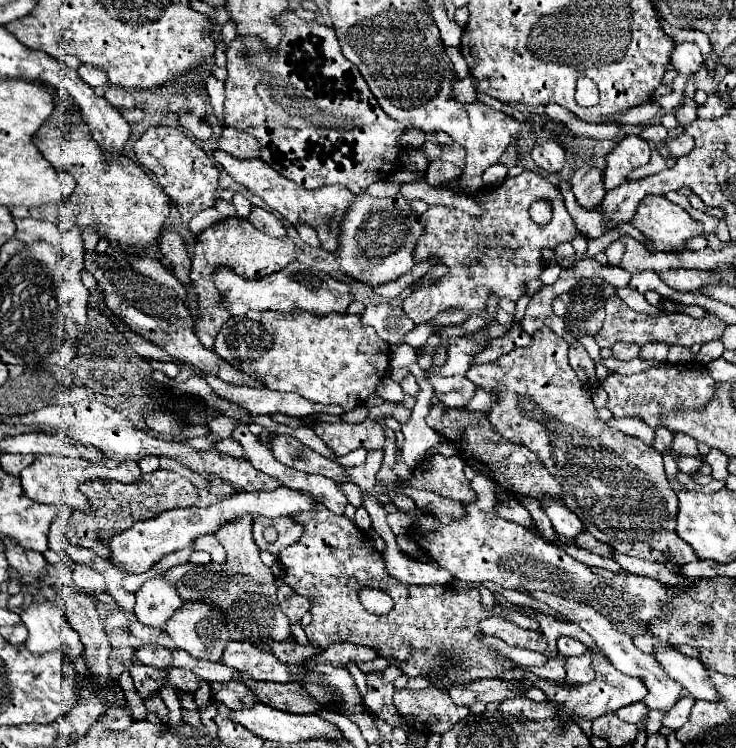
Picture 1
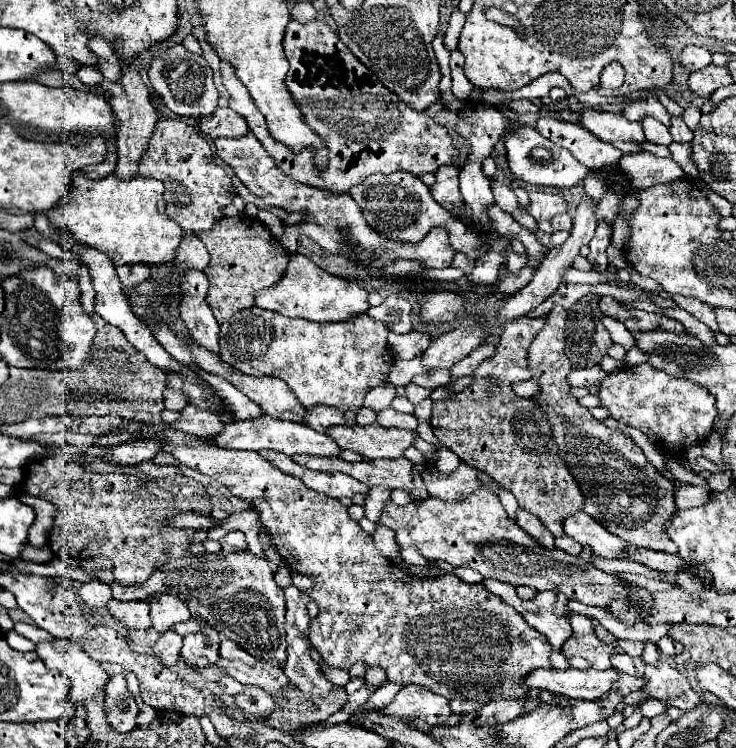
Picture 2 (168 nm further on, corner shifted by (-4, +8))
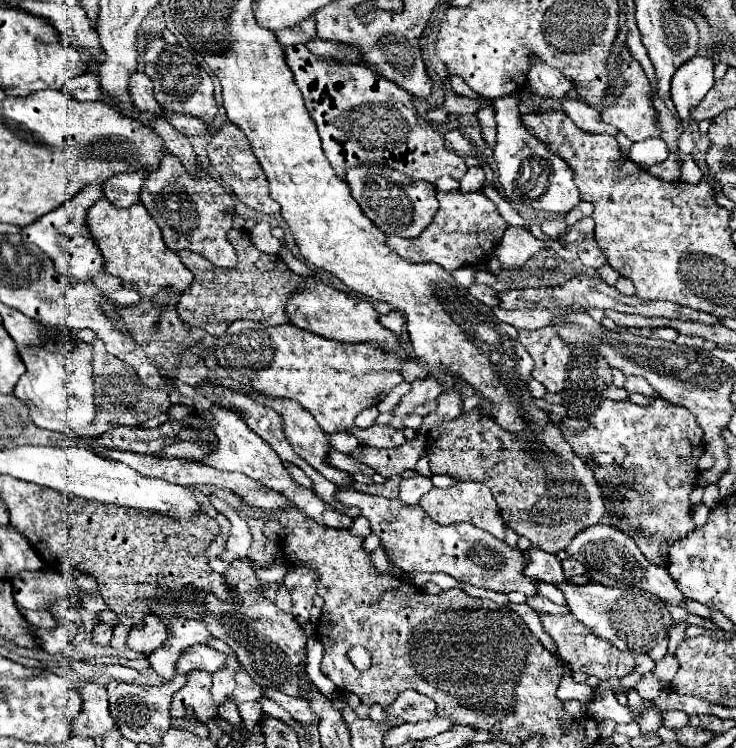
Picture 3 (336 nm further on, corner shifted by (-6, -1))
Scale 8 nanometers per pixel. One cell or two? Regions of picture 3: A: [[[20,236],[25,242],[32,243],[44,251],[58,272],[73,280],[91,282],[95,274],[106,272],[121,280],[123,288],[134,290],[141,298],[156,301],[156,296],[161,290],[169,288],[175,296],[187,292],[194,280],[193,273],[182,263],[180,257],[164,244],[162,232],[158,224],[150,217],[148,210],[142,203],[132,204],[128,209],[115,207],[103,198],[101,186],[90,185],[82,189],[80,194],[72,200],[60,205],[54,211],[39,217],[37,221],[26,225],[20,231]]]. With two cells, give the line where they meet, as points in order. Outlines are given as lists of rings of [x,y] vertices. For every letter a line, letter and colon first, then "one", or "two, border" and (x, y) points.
A: two, border (102, 198), (87, 211), (86, 222), (92, 240), (101, 254), (104, 271)

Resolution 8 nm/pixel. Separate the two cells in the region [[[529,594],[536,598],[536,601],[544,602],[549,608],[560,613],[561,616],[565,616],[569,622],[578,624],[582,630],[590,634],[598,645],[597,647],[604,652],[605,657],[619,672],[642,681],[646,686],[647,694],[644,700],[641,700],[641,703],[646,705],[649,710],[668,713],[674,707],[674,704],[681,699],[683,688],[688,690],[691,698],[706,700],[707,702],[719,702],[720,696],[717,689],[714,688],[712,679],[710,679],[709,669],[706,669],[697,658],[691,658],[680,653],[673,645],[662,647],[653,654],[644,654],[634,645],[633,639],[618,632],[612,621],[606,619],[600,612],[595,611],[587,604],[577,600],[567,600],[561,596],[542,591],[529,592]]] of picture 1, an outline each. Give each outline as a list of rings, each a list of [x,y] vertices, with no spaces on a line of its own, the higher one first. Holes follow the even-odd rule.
[[[529,592],[530,596],[536,598],[536,601],[544,602],[561,616],[565,616],[571,623],[578,624],[578,626],[585,630],[596,642],[597,647],[604,652],[605,657],[617,668],[619,672],[623,672],[626,676],[632,676],[644,683],[646,686],[647,694],[644,700],[641,700],[643,705],[646,705],[649,710],[662,711],[668,713],[674,704],[682,697],[683,686],[679,682],[672,680],[668,673],[663,670],[662,666],[654,658],[653,654],[644,654],[638,650],[633,643],[633,639],[629,636],[621,634],[616,630],[615,624],[612,621],[602,616],[600,612],[595,611],[594,608],[587,606],[577,600],[567,600],[561,596],[555,596],[546,592]]]
[[[673,645],[662,647],[653,652],[653,655],[668,676],[688,690],[691,698],[719,702],[720,696],[710,679],[709,669],[697,658],[680,653]]]

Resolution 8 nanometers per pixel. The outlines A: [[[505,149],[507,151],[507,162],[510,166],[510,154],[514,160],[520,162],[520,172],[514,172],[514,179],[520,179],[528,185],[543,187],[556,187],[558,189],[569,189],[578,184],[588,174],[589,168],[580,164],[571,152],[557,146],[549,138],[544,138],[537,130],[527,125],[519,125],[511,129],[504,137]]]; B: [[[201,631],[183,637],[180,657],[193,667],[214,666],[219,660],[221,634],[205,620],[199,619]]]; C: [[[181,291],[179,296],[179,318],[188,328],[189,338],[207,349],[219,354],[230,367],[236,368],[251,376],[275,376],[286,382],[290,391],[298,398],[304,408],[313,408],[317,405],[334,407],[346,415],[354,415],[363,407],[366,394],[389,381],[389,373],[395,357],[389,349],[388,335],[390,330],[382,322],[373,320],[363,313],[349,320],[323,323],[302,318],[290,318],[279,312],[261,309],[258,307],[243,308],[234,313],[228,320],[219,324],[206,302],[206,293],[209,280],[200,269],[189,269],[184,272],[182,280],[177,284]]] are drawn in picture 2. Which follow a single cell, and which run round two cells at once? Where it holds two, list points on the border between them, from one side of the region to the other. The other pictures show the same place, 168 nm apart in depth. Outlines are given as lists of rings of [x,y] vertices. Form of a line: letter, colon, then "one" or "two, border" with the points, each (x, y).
A: one
B: one
C: two, border (219, 324), (218, 339), (218, 353)

